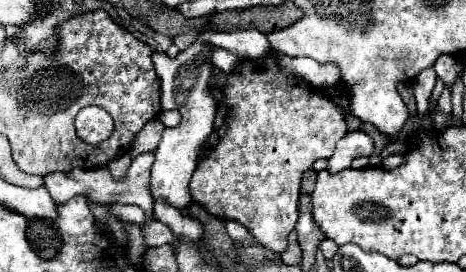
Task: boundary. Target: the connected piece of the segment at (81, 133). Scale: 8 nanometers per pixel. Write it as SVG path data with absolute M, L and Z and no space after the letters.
M83 108L75 120L77 136L87 144L99 144L113 132L113 118L103 108Z

